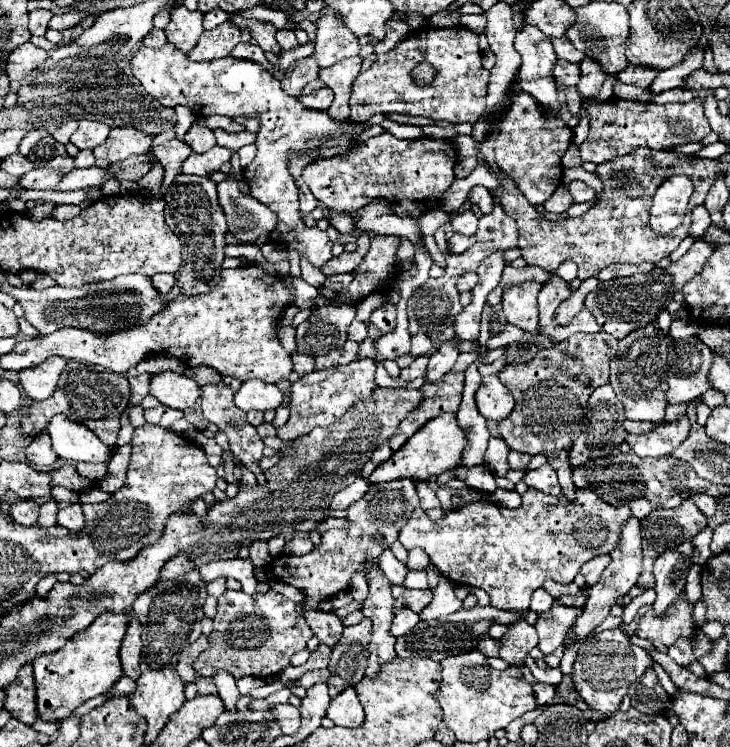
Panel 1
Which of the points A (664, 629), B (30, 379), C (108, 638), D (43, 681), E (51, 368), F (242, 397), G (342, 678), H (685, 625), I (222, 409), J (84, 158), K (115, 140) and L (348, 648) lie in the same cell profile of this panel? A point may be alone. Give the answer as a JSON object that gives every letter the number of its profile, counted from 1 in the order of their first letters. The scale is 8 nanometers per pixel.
{"A":1,"B":2,"C":3,"D":3,"E":2,"F":4,"G":5,"H":1,"I":6,"J":7,"K":8,"L":5}

